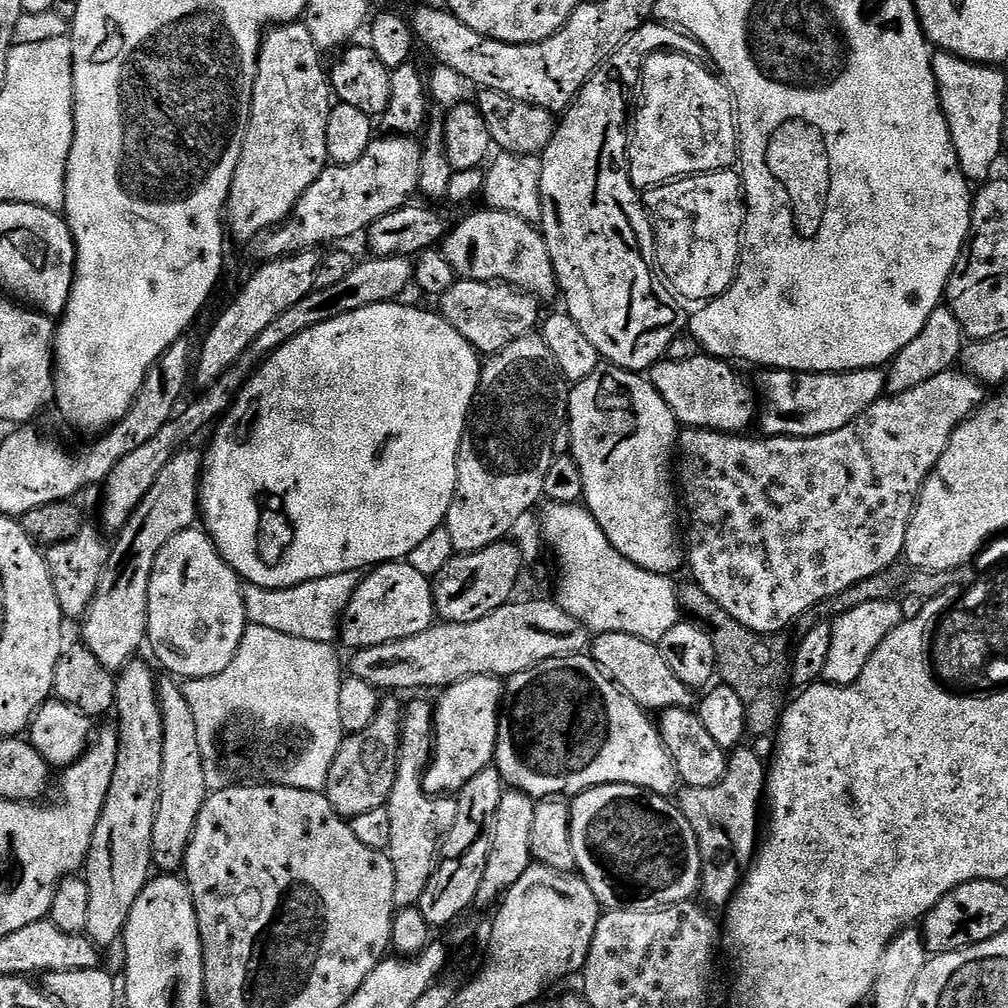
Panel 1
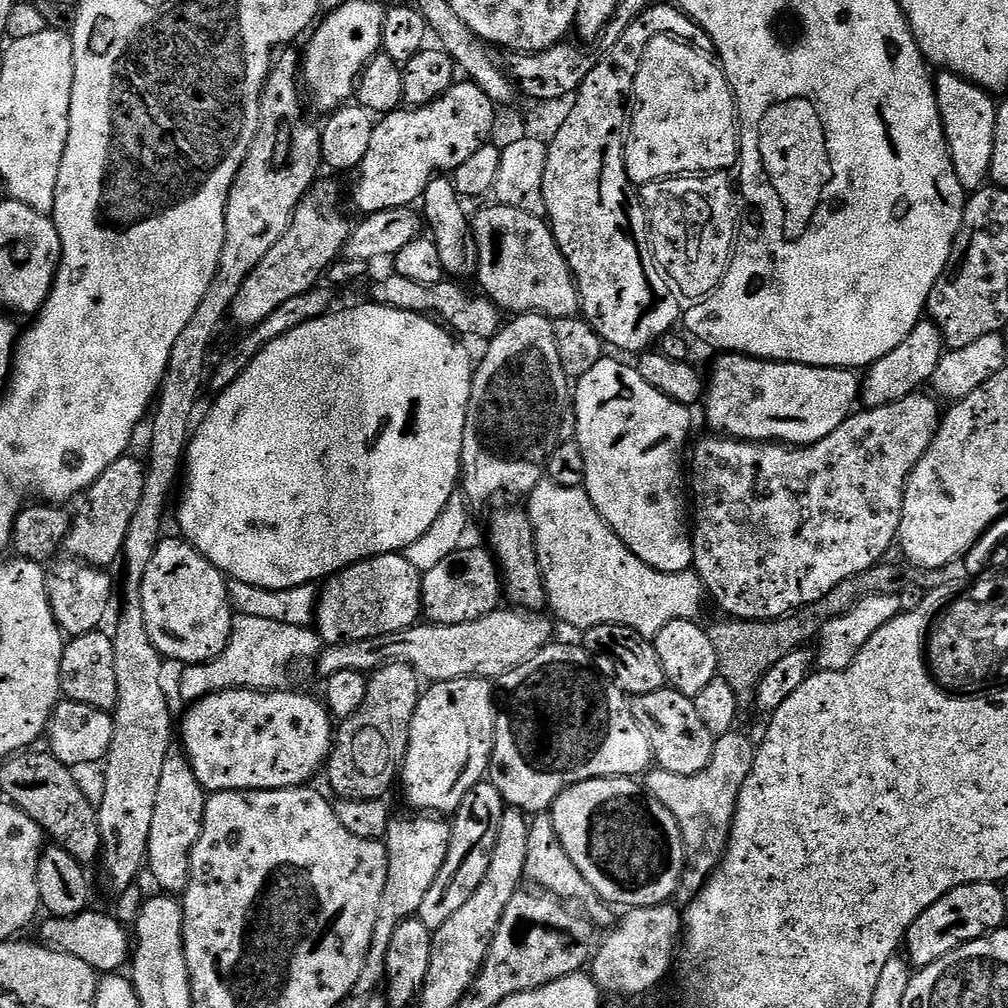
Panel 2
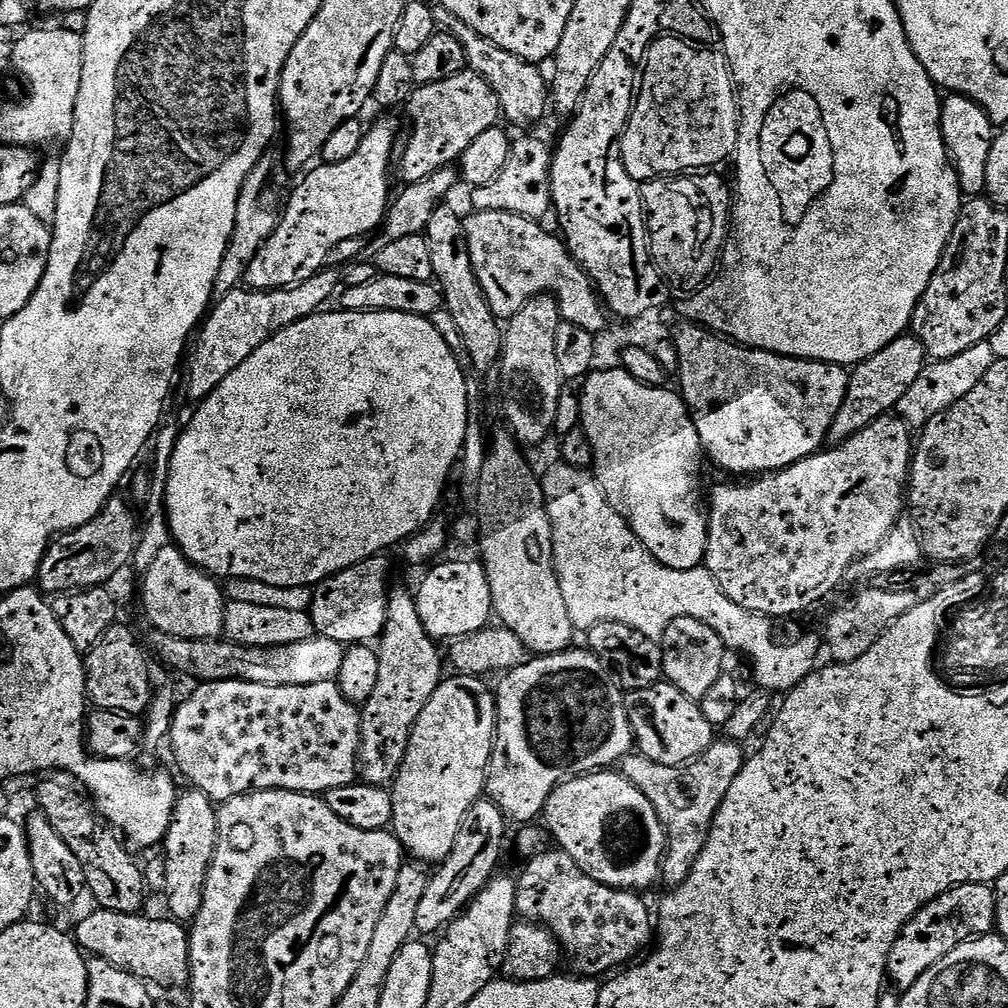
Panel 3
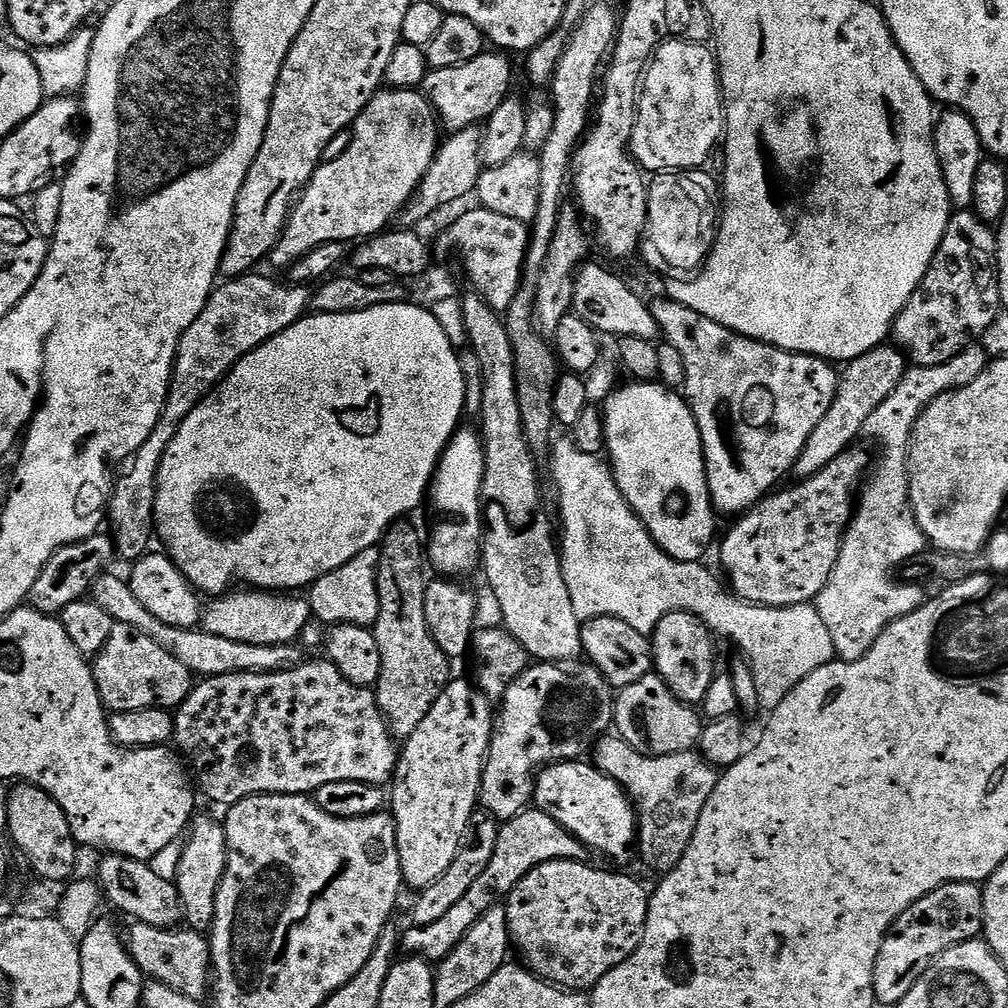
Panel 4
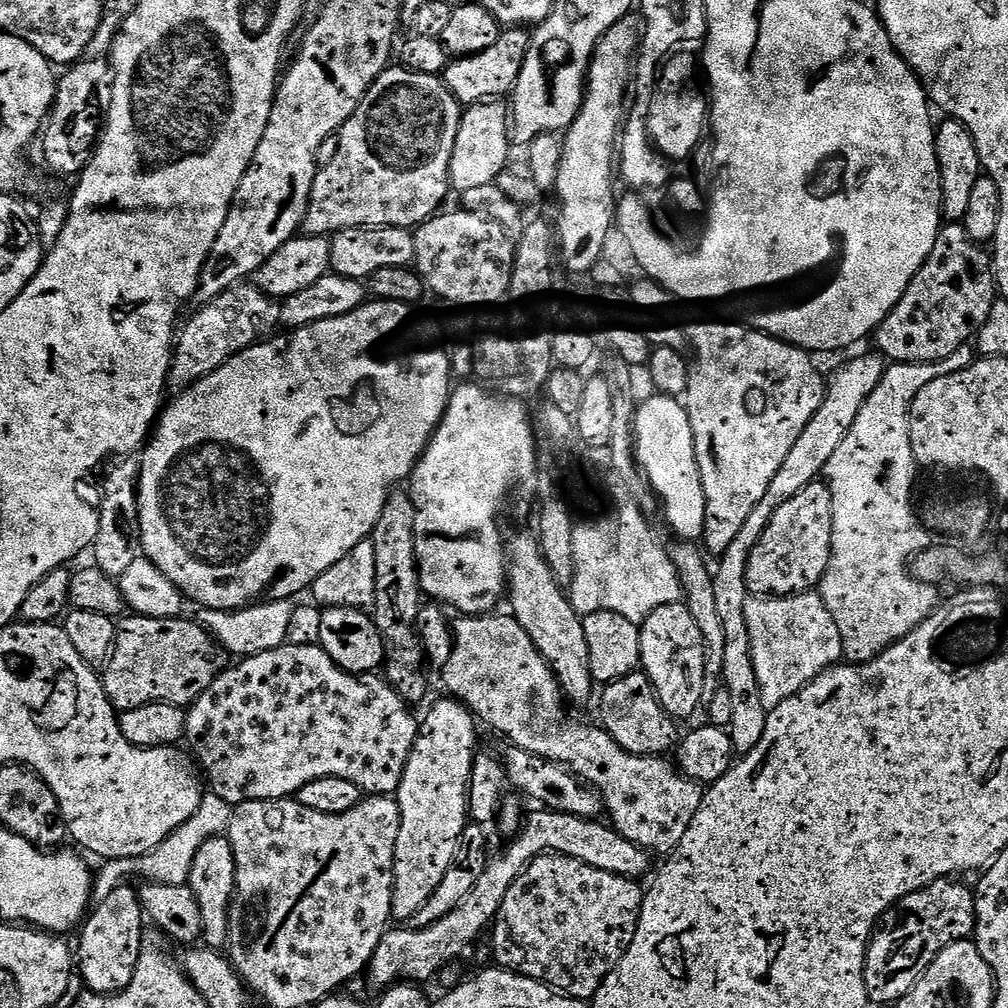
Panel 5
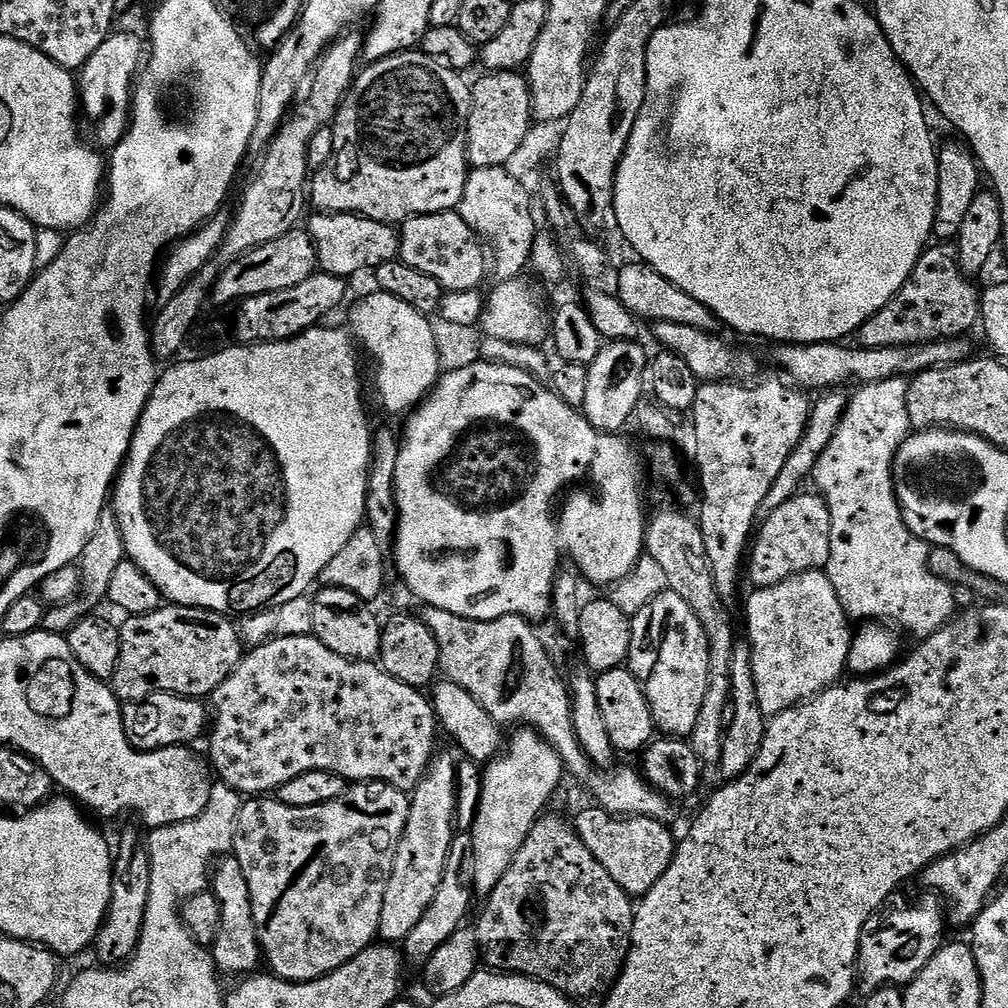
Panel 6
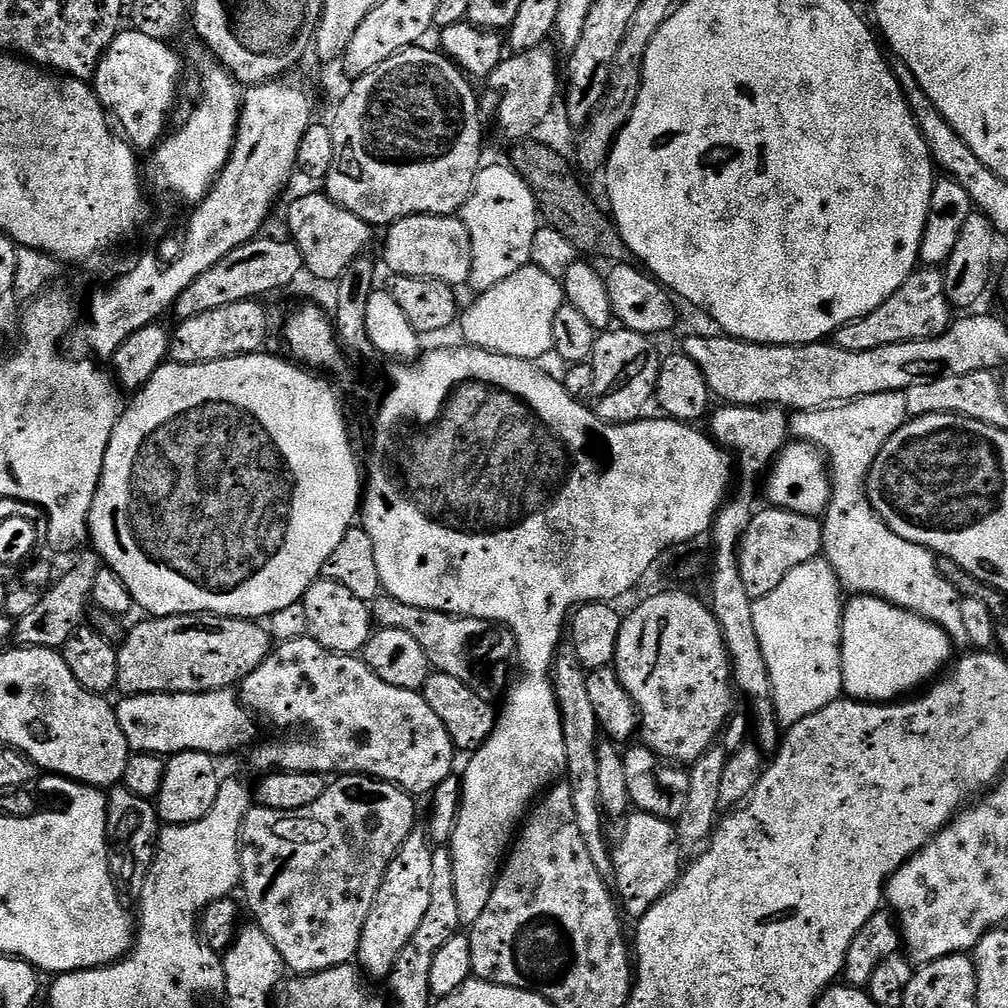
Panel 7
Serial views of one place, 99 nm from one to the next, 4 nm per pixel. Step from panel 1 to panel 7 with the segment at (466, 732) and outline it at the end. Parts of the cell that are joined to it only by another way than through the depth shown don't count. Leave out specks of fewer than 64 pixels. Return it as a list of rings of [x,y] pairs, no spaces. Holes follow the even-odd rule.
[[[409,842],[392,859],[370,918],[360,936],[358,964],[362,972],[364,967],[366,975],[383,981],[392,973],[394,962],[398,962],[402,950],[414,938],[414,934],[418,934],[418,926],[422,926],[422,920],[430,910],[435,873],[433,849],[428,849],[424,844]]]

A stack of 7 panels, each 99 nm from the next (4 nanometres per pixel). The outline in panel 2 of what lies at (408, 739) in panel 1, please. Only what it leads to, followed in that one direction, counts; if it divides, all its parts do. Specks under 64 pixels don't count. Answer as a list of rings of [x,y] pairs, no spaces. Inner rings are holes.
[[[428,814],[408,815],[412,816],[393,815],[382,841],[388,848],[386,890],[382,890],[382,906],[378,906],[378,922],[374,926],[372,945],[366,954],[362,974],[358,974],[356,992],[360,994],[375,993],[372,991],[385,983],[386,952],[390,950],[394,932],[402,926],[402,922],[413,919],[419,913],[422,901],[426,899],[426,890],[434,886],[434,878],[438,878],[438,870],[442,870],[442,862],[450,846],[452,825],[447,819],[433,818]]]

